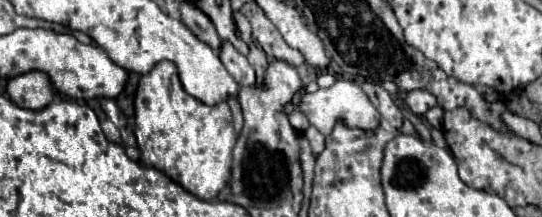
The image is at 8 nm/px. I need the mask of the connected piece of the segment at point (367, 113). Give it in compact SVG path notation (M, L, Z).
M338 79L332 87L328 89L318 89L316 93L308 93L300 101L300 111L308 117L308 121L322 133L330 135L334 125L340 121L348 129L364 129L364 131L374 131L380 125L380 111L370 103L368 95L362 91L362 87L354 81L344 81Z

